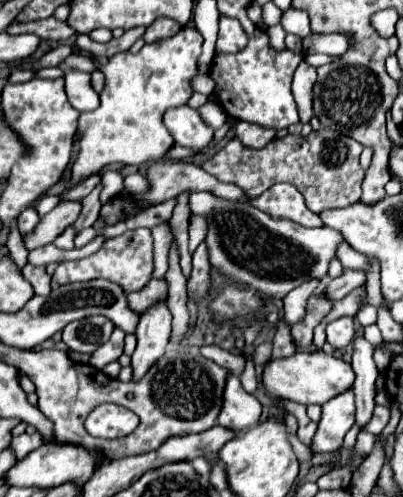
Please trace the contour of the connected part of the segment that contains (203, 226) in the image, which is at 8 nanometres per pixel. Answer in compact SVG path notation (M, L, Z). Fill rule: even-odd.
M201 215L192 216L195 217L190 218L188 228L190 247L189 249L191 254L193 254L198 245L204 241L208 231L208 226L205 217L199 217Z

